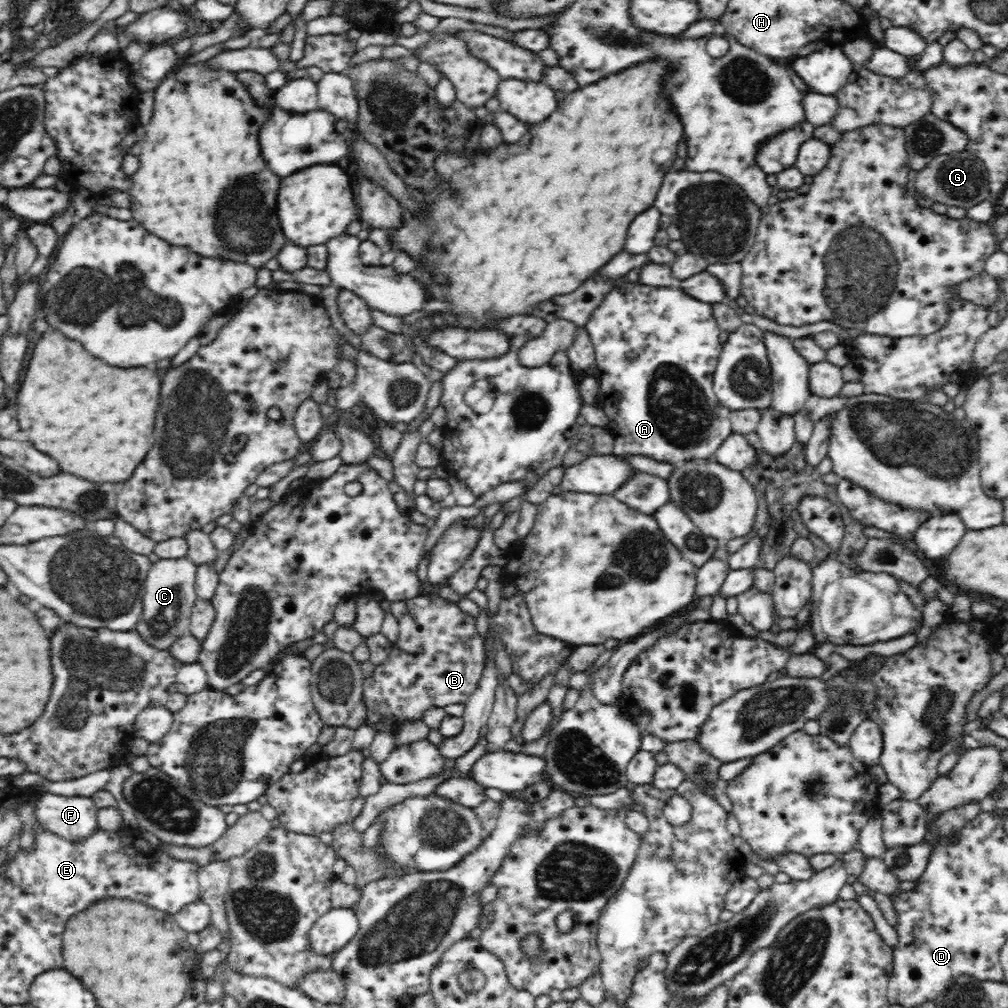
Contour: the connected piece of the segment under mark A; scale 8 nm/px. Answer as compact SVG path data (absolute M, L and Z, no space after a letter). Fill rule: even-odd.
M641 283L624 284L616 290L608 293L602 304L594 313L591 314L591 320L585 324L592 345L595 349L596 362L600 368L600 384L608 388L604 390L602 396L598 396L598 406L612 406L612 422L608 426L608 432L614 438L613 453L618 456L645 456L646 458L666 461L673 464L679 464L689 459L710 459L714 452L733 430L729 419L731 409L719 403L718 397L712 390L712 378L718 358L720 358L723 343L720 342L720 327L716 322L713 305L710 302L704 302L702 299L696 299L680 287L670 286L646 286Z

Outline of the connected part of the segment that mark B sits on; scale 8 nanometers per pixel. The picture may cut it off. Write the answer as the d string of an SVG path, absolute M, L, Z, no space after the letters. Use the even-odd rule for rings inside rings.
M423 591L422 594L416 596L415 598L402 600L399 602L392 602L388 612L394 615L398 621L400 635L392 645L392 650L390 650L387 659L382 664L375 666L372 676L365 678L363 700L368 714L365 718L365 724L369 724L375 732L378 730L385 730L390 734L395 734L400 727L400 724L408 722L408 720L422 720L422 714L424 714L426 710L434 708L434 706L444 708L444 706L451 704L465 704L468 702L470 696L477 689L478 682L480 682L480 677L483 672L485 650L483 649L484 639L481 638L480 634L478 634L476 630L477 618L464 614L457 604L448 602L442 599L439 595L429 594Z

